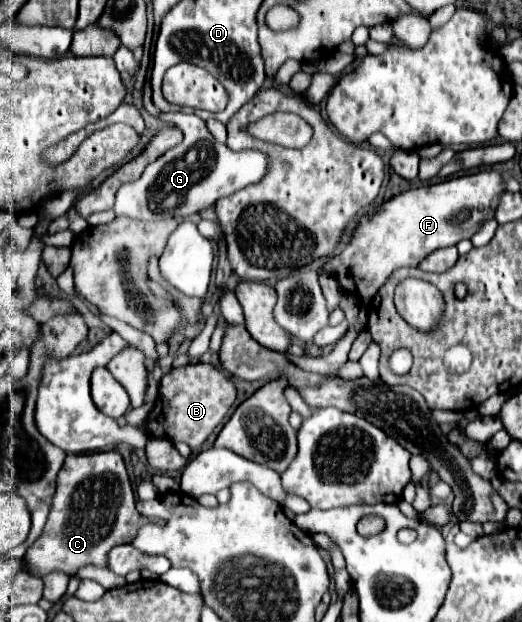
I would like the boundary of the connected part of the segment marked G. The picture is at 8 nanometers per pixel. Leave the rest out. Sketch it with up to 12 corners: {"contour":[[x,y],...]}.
{"contour":[[196,115],[184,141],[116,191],[114,213],[188,217],[262,181],[268,155],[230,151]]}

